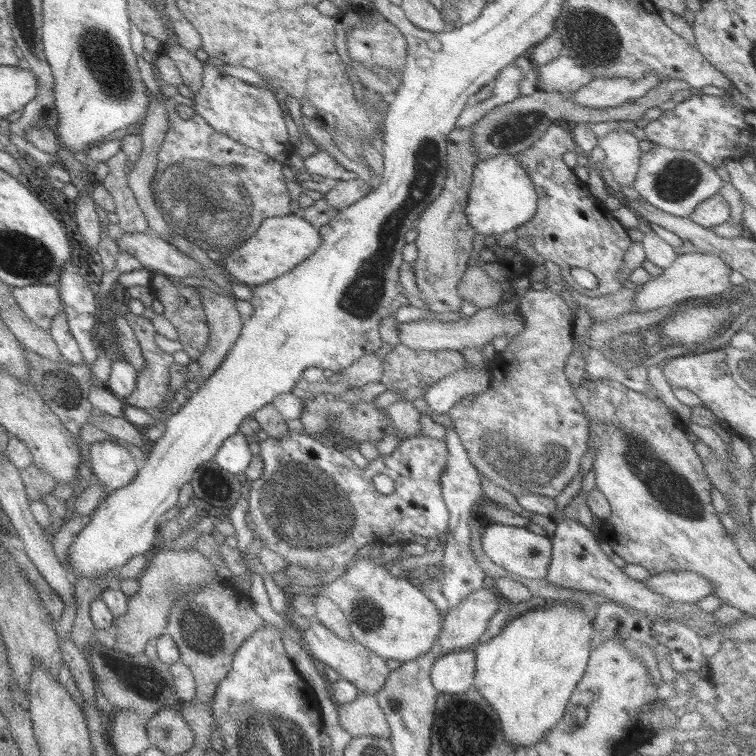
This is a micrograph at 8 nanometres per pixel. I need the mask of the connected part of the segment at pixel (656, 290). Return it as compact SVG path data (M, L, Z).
M687 252L676 255L671 264L668 264L659 276L645 281L636 287L633 299L632 312L647 312L661 306L674 306L682 303L698 301L711 295L720 295L731 285L727 279L730 268L715 254L706 252Z

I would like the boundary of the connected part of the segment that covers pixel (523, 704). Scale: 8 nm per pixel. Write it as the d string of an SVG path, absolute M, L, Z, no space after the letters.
M547 603L512 619L496 636L472 647L475 670L471 687L491 710L495 710L502 737L514 748L537 744L561 720L570 694L583 677L588 660L592 619L575 603Z

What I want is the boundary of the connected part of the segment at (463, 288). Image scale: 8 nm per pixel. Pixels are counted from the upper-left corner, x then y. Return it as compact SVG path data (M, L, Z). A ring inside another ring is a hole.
M468 264L457 283L461 300L471 302L478 310L495 309L501 302L505 285L495 282L478 264Z

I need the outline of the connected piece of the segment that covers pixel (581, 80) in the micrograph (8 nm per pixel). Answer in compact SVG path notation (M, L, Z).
M562 52L547 64L535 69L535 73L537 91L555 92L563 96L582 88L593 78L587 69L579 67L573 59L564 56Z

